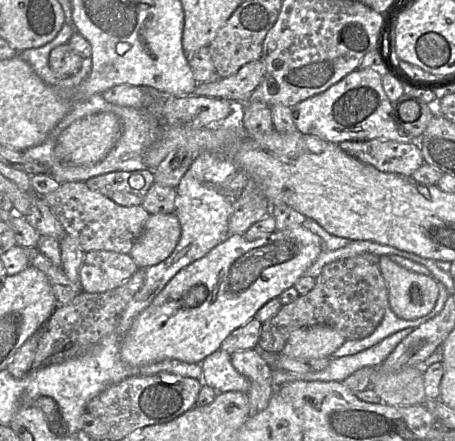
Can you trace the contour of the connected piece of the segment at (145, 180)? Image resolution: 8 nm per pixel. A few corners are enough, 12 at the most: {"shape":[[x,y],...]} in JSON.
{"shape":[[153,170],[115,171],[87,186],[122,206],[141,205]]}

